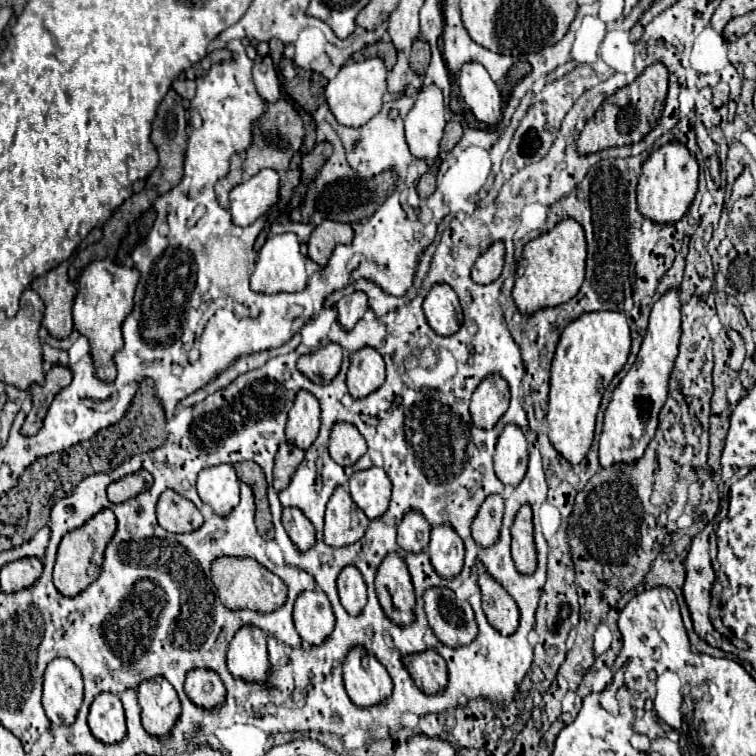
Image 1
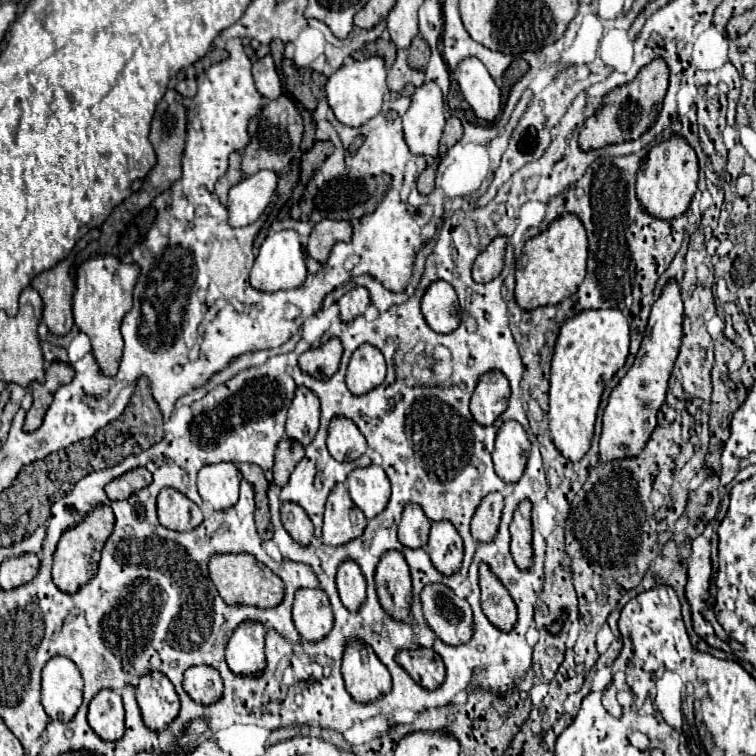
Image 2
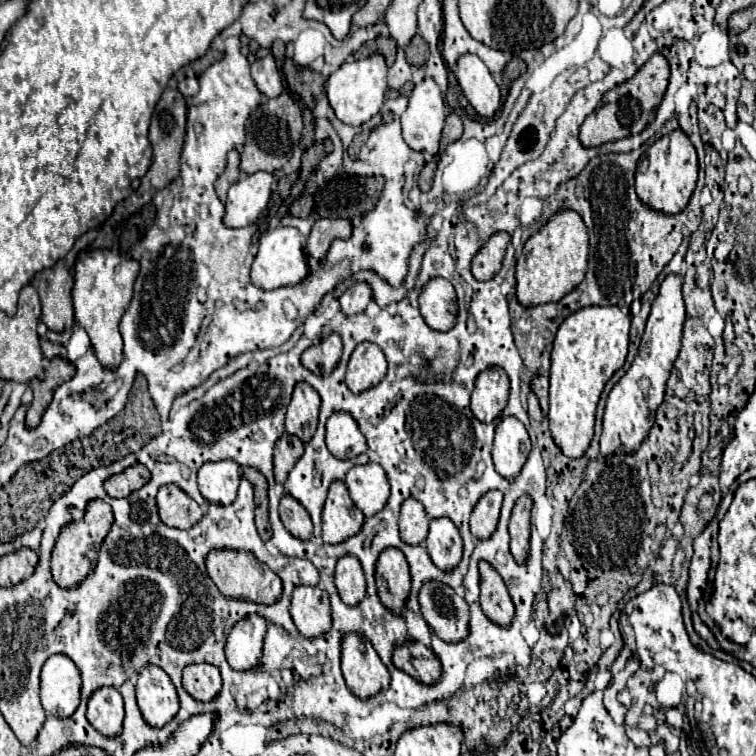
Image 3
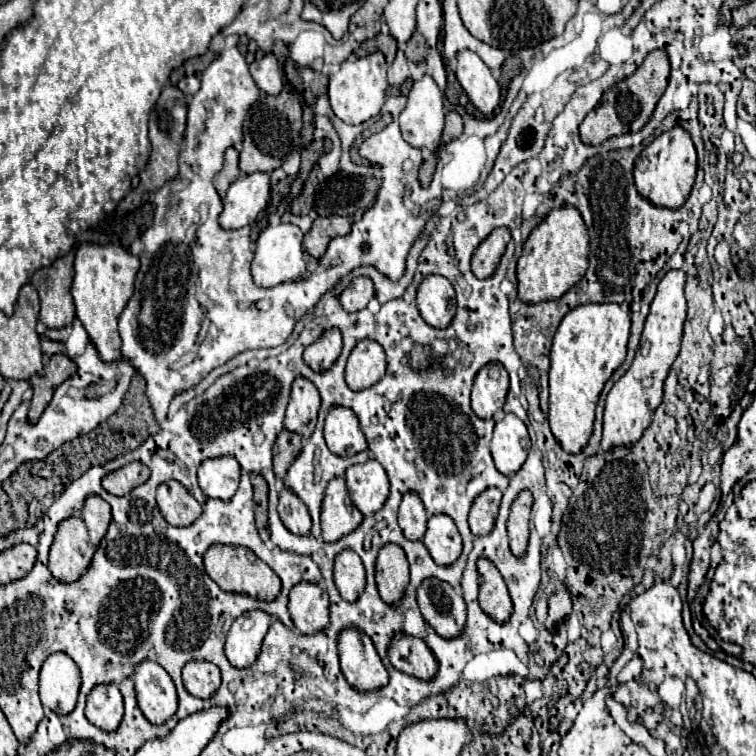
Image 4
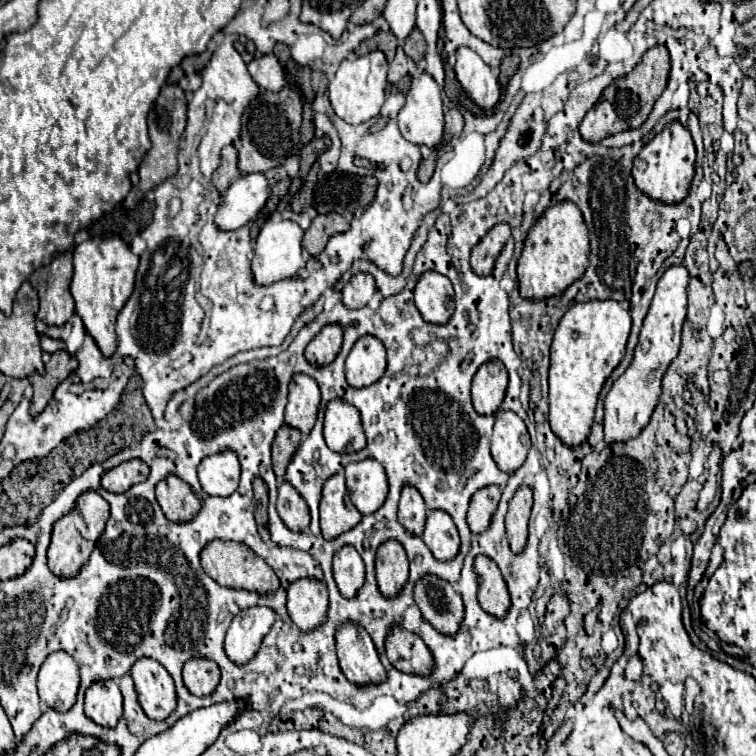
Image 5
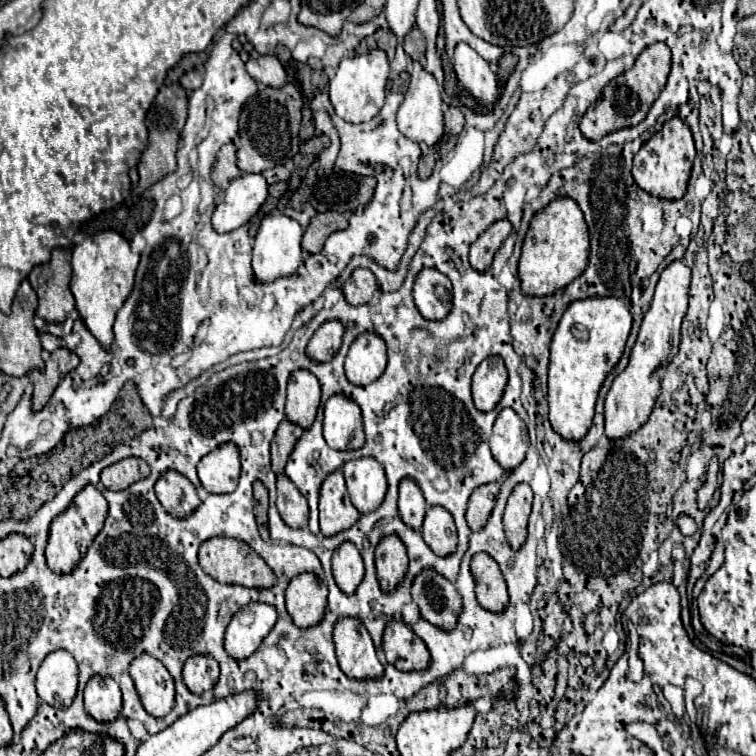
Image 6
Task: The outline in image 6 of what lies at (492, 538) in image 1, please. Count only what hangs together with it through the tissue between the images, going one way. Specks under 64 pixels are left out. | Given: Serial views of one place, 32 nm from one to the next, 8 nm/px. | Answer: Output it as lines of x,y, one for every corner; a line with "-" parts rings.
494,482
484,484
472,492
468,510
466,510
466,520
468,520
468,526
472,532
482,530
484,524
488,522
488,516
492,514
492,508
496,506
498,492
500,492
500,486

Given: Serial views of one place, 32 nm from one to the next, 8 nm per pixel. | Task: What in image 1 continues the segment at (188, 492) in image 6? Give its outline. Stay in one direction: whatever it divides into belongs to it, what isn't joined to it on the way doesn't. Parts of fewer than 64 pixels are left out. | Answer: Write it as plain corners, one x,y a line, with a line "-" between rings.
166,490
158,500
158,524
168,532
194,532
200,528
202,514
200,510
180,494

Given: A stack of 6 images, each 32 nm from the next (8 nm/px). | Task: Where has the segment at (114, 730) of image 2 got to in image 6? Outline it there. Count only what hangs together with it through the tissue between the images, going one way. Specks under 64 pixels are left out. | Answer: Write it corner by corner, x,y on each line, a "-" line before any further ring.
94,676
84,690
84,708
94,720
116,720
122,710
120,686
114,678

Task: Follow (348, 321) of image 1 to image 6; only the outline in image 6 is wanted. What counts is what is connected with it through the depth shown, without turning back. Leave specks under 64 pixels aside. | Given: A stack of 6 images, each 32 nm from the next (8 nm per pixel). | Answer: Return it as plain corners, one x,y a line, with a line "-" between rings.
356,270
352,272
350,280
344,284
342,292
344,292
344,298
348,300
348,304
352,306
362,306
362,304
368,304
374,296
374,292
378,290
376,286
376,278
370,270

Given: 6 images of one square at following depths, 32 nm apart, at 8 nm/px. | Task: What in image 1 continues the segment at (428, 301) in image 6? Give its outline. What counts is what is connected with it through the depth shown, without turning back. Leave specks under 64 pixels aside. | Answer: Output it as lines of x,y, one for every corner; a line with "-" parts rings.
448,284
434,286
422,308
430,328
440,336
452,336
452,332
458,332
460,324
464,322
458,296

